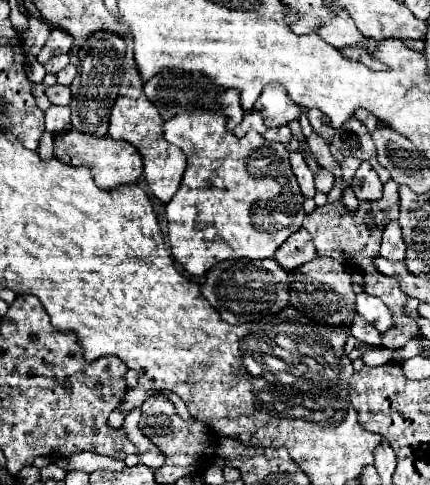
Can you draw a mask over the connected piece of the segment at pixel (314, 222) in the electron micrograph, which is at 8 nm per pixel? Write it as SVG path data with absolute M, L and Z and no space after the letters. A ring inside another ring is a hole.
M387 181L383 185L383 199L375 203L359 203L355 213L349 213L341 203L329 203L325 207L317 207L311 215L305 217L303 227L311 233L311 239L317 247L319 257L333 257L339 263L359 263L373 265L373 257L379 253L381 233L385 225L399 217L399 185L395 181Z

